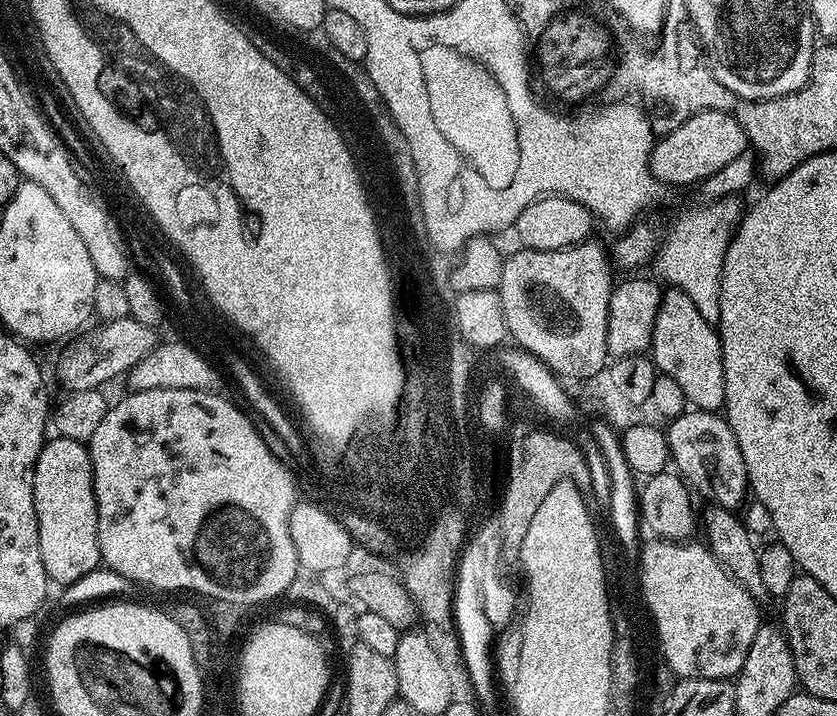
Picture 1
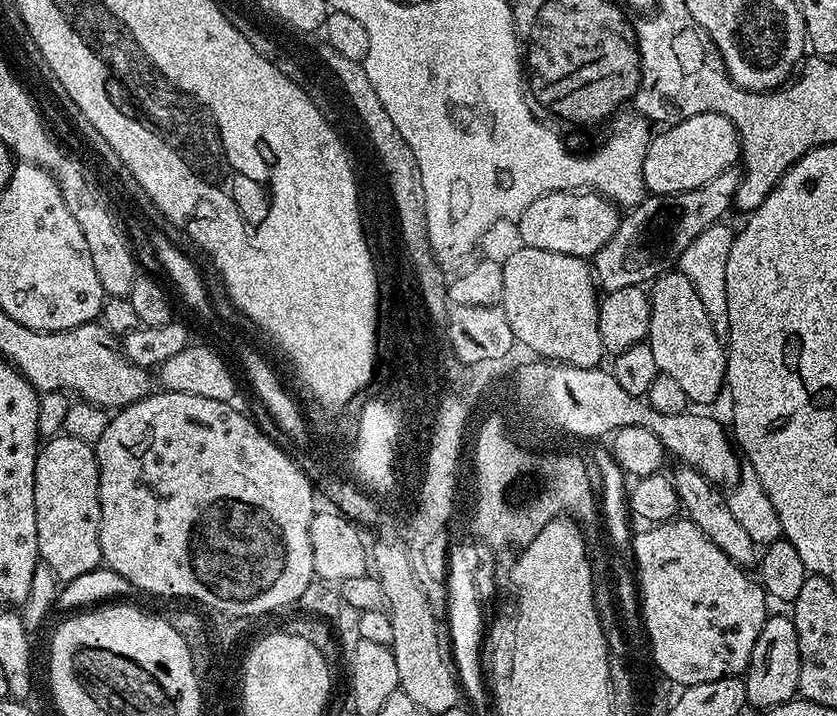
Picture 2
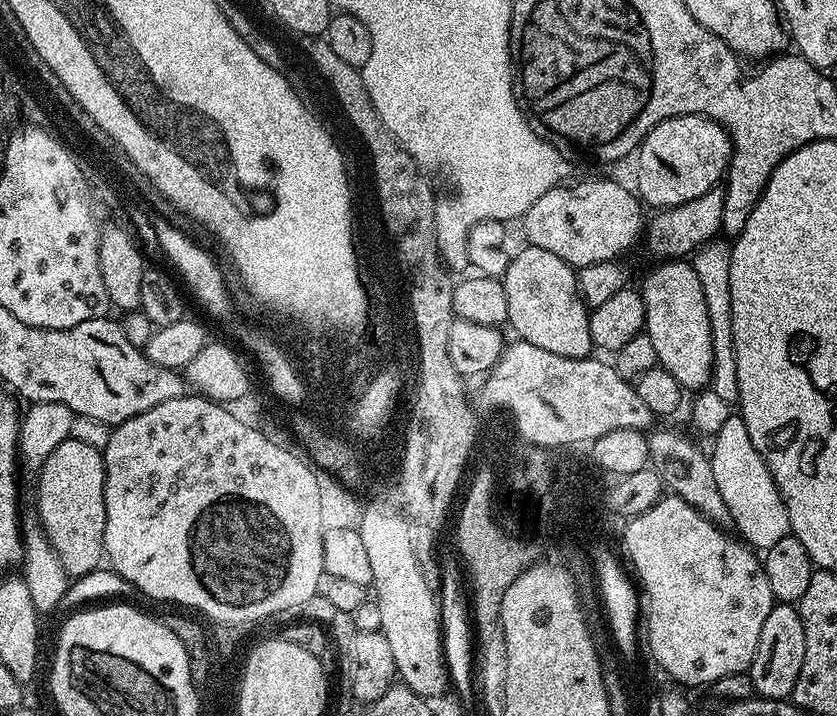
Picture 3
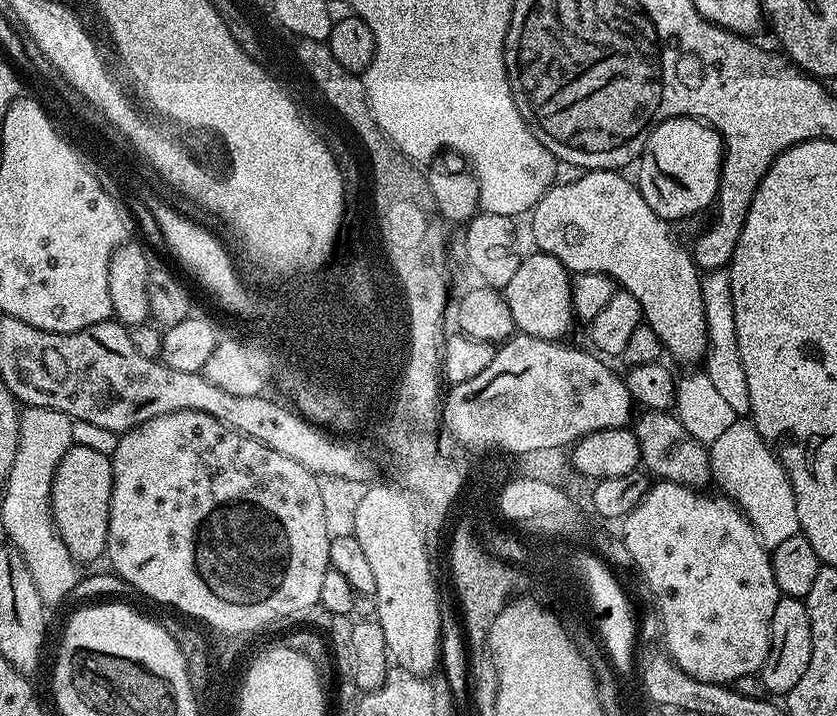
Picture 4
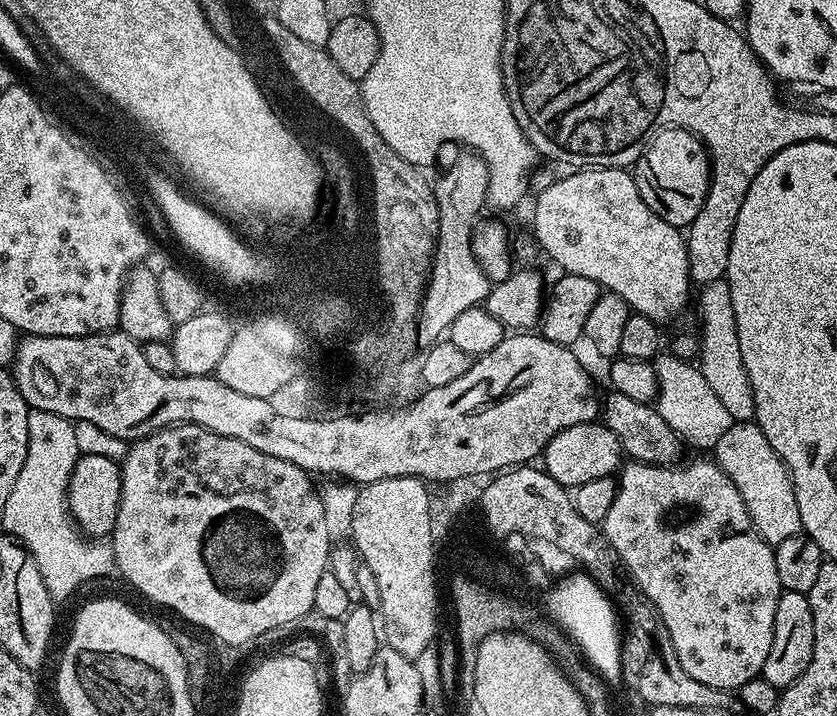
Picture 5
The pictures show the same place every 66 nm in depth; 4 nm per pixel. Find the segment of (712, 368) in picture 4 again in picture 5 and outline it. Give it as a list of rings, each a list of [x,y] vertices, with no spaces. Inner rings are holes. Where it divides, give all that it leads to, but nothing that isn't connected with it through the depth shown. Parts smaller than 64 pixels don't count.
[[[721,278],[703,287],[700,302],[702,310],[702,334],[700,333],[701,350],[698,354],[700,369],[704,378],[714,388],[714,393],[731,414],[732,420],[751,421],[755,417],[756,407],[753,402],[752,387],[749,375],[746,374],[742,352],[739,349],[737,319],[734,318],[734,306],[730,297],[730,286],[727,279]]]

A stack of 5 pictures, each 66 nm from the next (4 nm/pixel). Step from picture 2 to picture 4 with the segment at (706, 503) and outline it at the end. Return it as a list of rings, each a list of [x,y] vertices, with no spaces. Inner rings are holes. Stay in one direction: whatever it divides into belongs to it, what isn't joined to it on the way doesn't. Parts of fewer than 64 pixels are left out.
[[[641,411],[635,417],[634,431],[640,451],[641,465],[645,469],[648,467],[656,478],[669,480],[675,484],[687,484],[688,487],[697,490],[703,489],[704,483],[708,484],[712,480],[709,449],[692,437],[679,418],[671,411]]]

